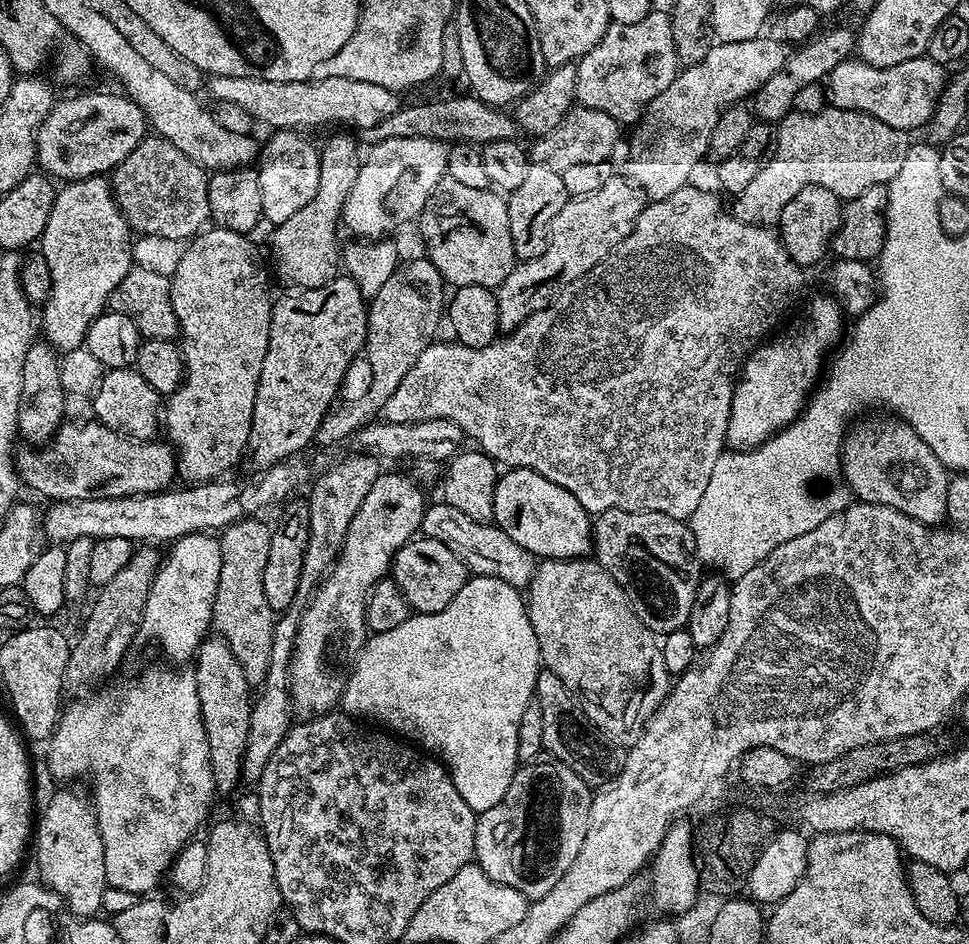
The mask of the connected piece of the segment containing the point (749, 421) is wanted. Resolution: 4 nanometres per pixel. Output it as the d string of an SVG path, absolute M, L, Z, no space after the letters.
M831 295L828 296L820 296L813 302L812 313L805 318L804 324L790 329L785 336L773 335L749 354L740 370L730 406L729 449L747 450L765 444L771 436L793 424L803 412L825 371L830 353L841 343L842 309Z

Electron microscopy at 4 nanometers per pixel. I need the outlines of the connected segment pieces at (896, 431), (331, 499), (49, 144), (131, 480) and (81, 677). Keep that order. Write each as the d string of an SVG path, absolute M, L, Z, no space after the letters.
M899 418L888 419L892 420L868 420L865 424L858 425L857 428L855 425L855 427L845 435L840 454L840 470L842 473L843 483L846 485L849 493L851 493L857 501L865 504L881 504L882 506L890 506L894 510L898 510L902 514L906 514L910 518L914 518L918 522L922 522L929 526L943 525L948 514L948 511L946 510L946 490L948 489L948 481L950 479L948 469L944 467L943 462L941 462L941 460L934 454L934 450L930 450L930 446L926 446L926 442L922 442L922 438L918 436L912 427L905 424L904 421Z
M359 454L348 456L337 462L333 468L328 468L311 485L312 493L306 496L310 510L310 538L306 546L306 554L302 560L302 578L300 592L311 593L320 581L328 575L332 565L340 556L340 551L346 538L346 530L350 530L350 522L354 522L354 514L362 506L366 494L370 494L370 486L380 476L382 464L375 455Z
M92 92L69 100L57 99L36 131L36 163L41 173L60 182L104 176L144 141L149 128L140 107L123 94Z
M89 418L85 424L71 424L65 422L60 429L52 435L52 439L47 444L39 446L24 446L24 449L15 453L16 471L25 489L33 488L40 496L45 496L45 501L55 502L58 500L123 500L125 496L151 496L157 492L162 492L173 487L174 481L178 476L178 461L171 443L163 442L159 444L159 439L135 440L133 436L125 436L115 428L108 428L95 418Z
M140 546L133 551L130 562L122 566L110 582L99 585L96 601L92 604L84 630L68 649L64 686L69 693L87 693L97 687L96 682L110 675L124 660L132 639L137 639L142 610L146 610L146 598L150 598L150 586L162 563L162 552L156 546Z

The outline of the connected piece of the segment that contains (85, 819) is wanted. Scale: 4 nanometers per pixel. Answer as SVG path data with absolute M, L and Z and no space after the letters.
M64 786L48 800L44 809L39 809L38 819L34 824L34 844L36 840L36 868L40 871L39 879L52 888L63 900L71 915L76 918L92 918L97 915L100 903L104 900L104 892L108 888L106 882L106 854L102 846L102 834L96 825L96 814L92 801L87 795L75 792L75 787Z

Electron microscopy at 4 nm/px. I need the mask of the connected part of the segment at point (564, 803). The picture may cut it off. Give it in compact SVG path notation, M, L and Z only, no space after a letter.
M551 758L517 767L506 798L479 813L475 863L494 882L518 890L529 902L550 894L582 850L593 795L574 770Z

